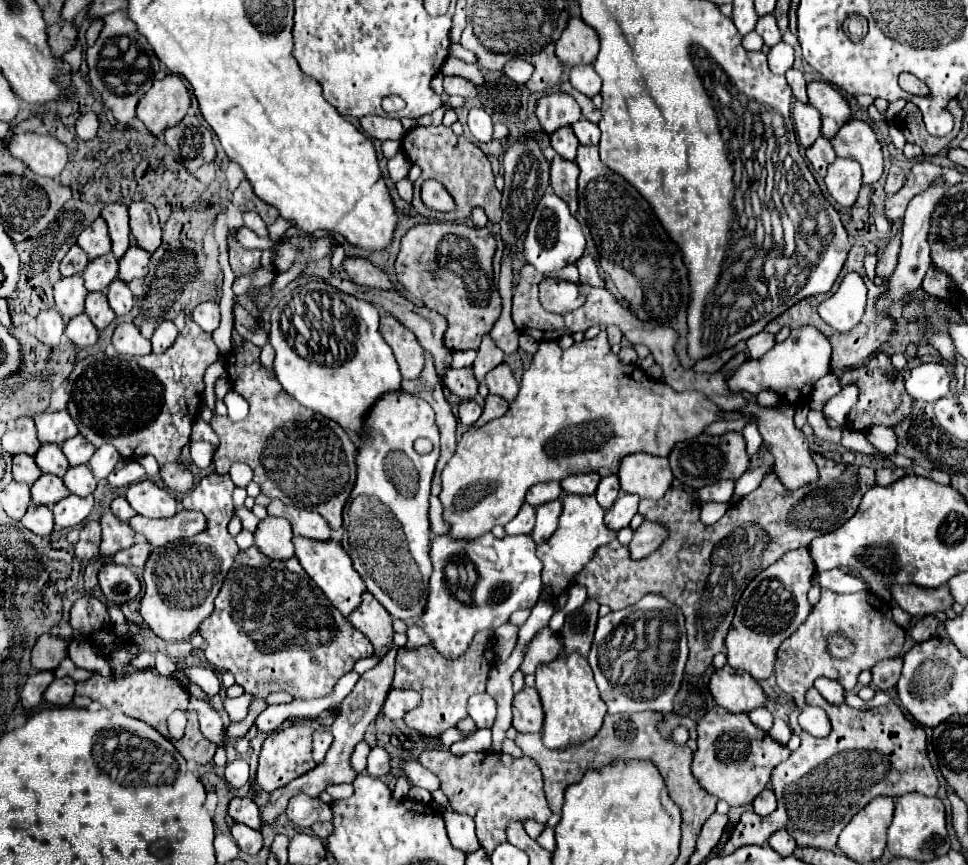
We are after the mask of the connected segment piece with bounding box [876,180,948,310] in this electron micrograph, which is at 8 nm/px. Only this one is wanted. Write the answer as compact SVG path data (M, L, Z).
M936 180L936 184L932 184L928 190L916 194L910 200L906 216L904 216L904 226L902 226L902 248L900 248L900 254L898 254L898 266L896 266L892 278L890 278L886 294L882 294L878 304L876 304L880 310L890 310L898 300L914 294L916 288L922 284L926 270L932 266L928 232L930 232L930 226L932 226L932 212L936 208L936 204L946 196L946 190L948 190L948 184L944 184L944 180Z

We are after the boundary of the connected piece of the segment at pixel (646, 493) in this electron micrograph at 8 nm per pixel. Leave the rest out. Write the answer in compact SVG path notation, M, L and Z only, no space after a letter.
M650 454L624 456L618 478L624 492L650 500L660 500L672 486L668 458L658 458Z

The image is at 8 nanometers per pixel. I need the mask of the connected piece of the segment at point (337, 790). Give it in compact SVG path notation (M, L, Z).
M352 784L328 785L325 791L334 799L346 799L353 794Z

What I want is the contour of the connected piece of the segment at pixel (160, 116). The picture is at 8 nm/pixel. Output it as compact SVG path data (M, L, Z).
M178 76L154 80L152 88L140 98L136 118L144 122L150 134L160 136L166 128L176 126L188 112L190 94Z

